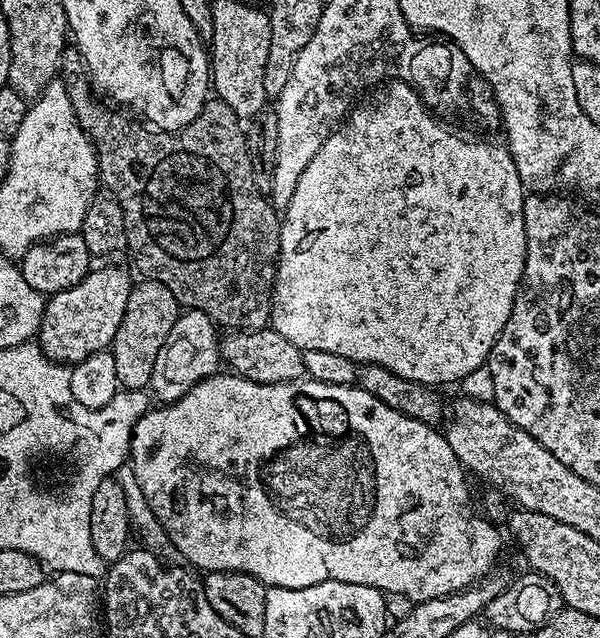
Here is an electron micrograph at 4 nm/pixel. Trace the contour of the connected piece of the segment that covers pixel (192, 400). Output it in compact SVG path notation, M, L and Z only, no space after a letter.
M214 375L201 381L175 402L150 408L137 420L129 444L129 461L133 465L133 477L137 480L135 488L143 491L143 499L147 499L151 511L182 558L186 557L191 564L198 565L201 571L246 573L267 587L302 589L324 581L342 581L375 587L386 595L407 595L407 599L414 603L460 593L490 576L489 568L501 553L501 537L487 518L477 517L473 510L470 478L455 451L451 451L451 443L447 443L444 432L395 411L395 407L387 407L387 403L379 403L375 395L360 387L335 387L308 379L260 385L236 375L221 376Z

